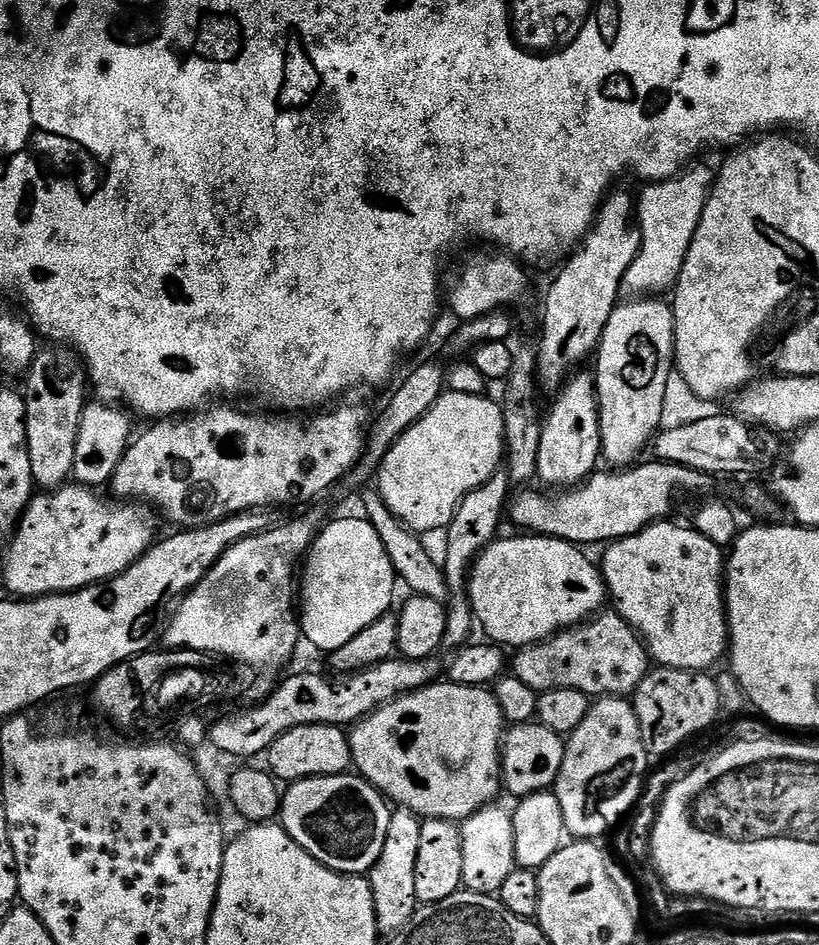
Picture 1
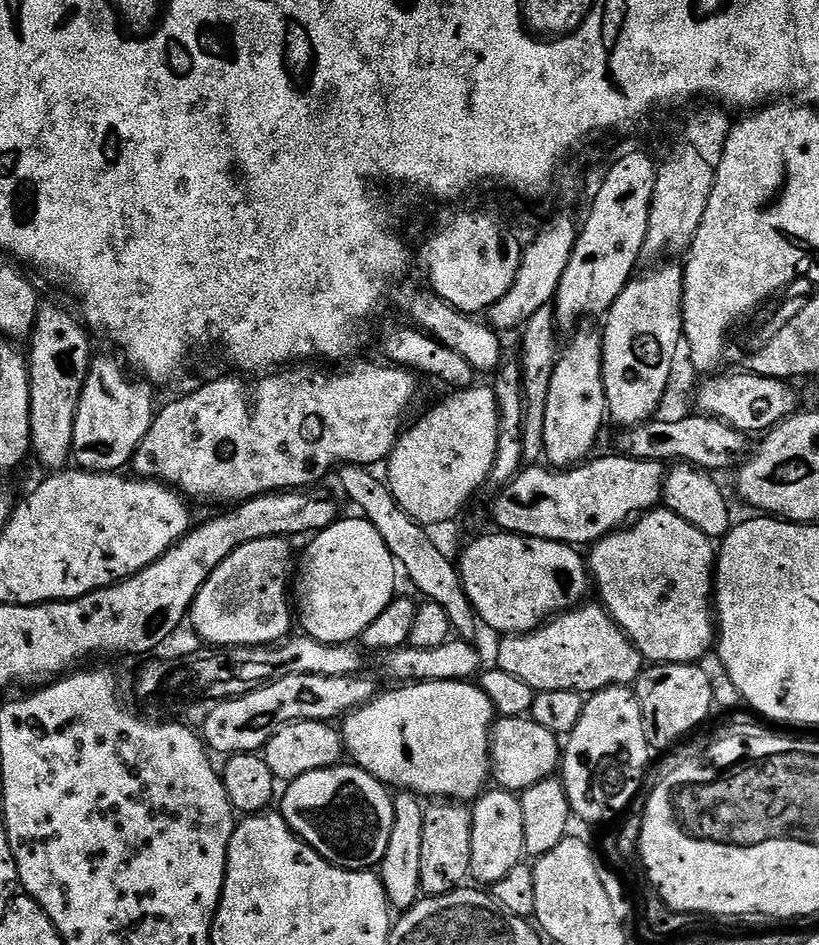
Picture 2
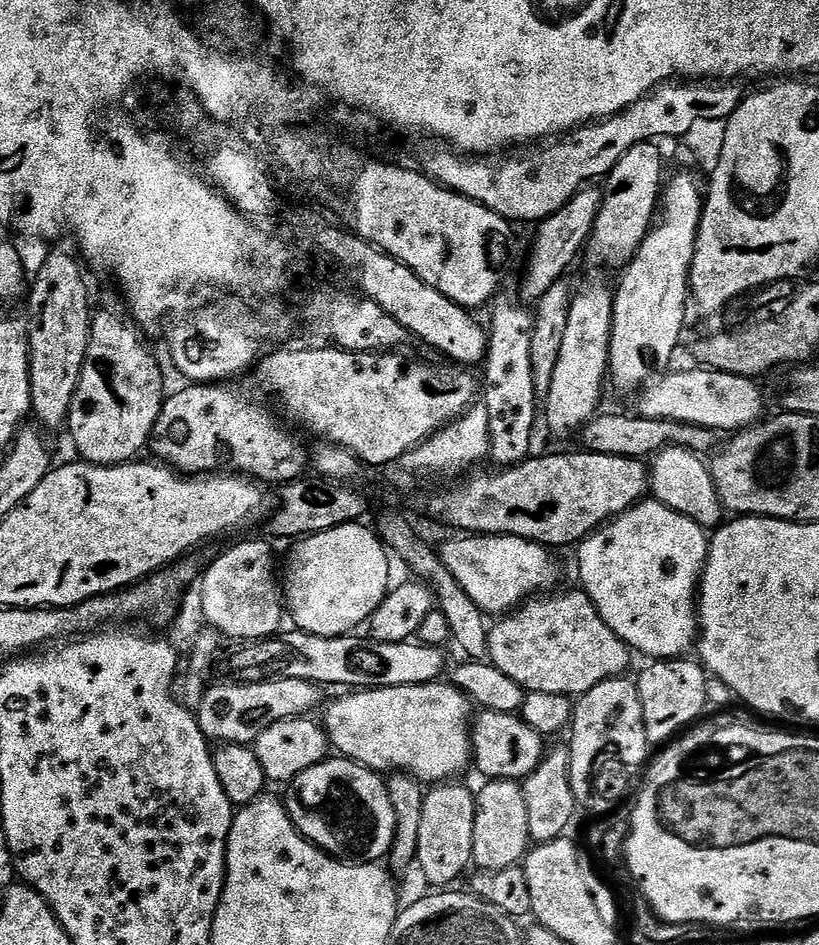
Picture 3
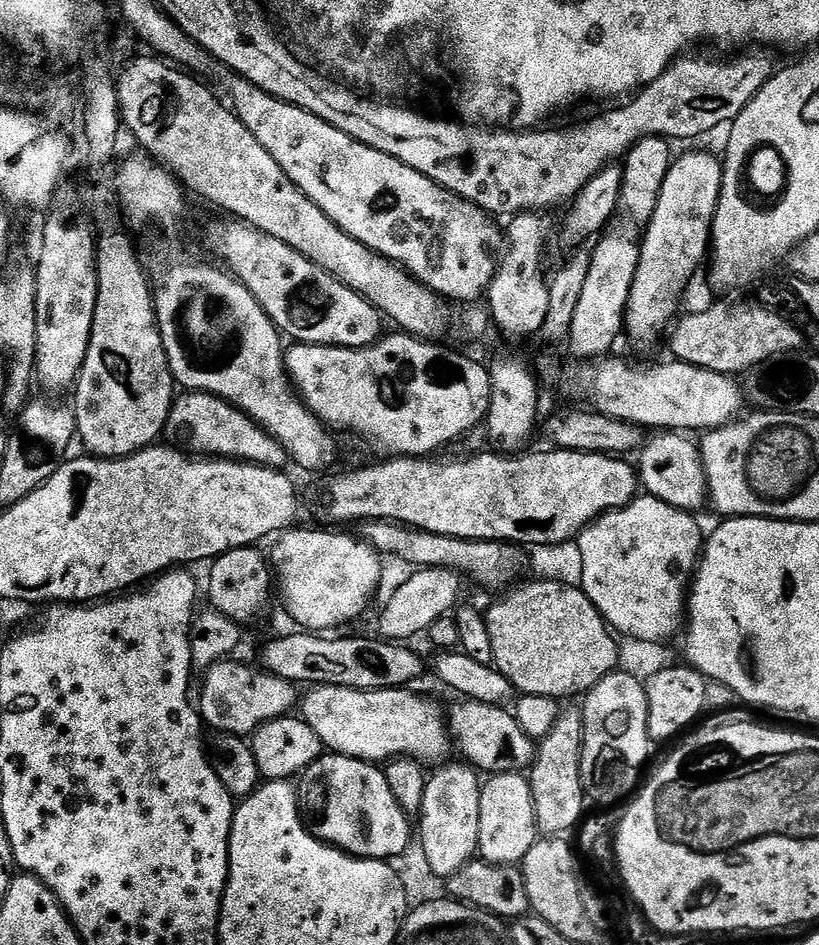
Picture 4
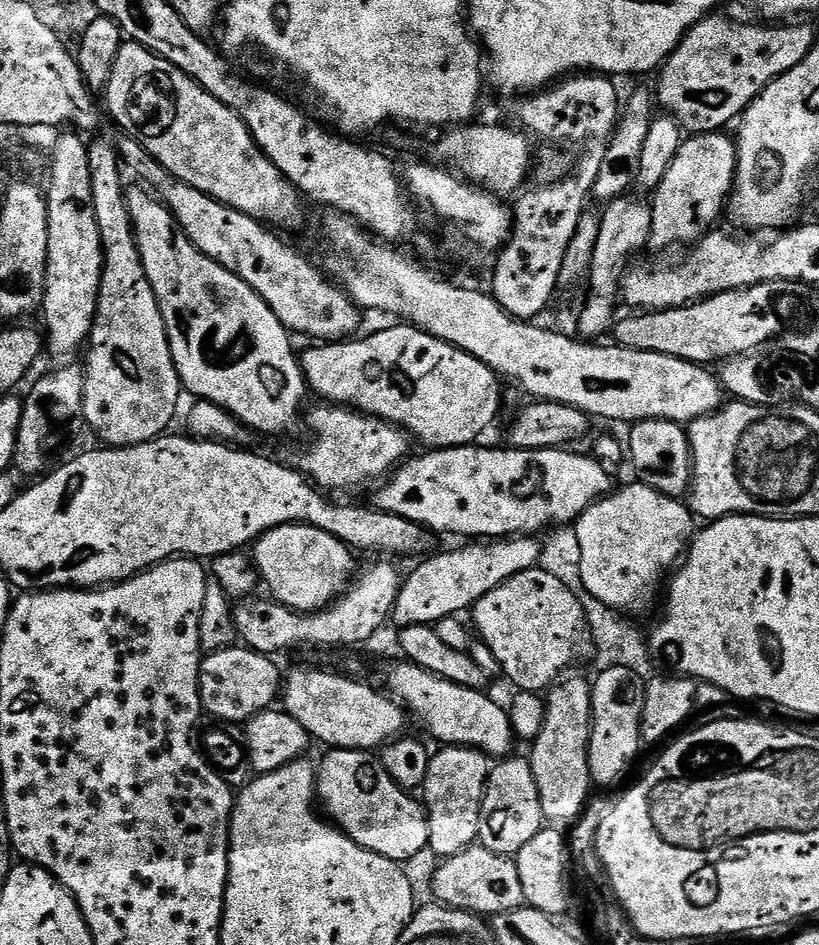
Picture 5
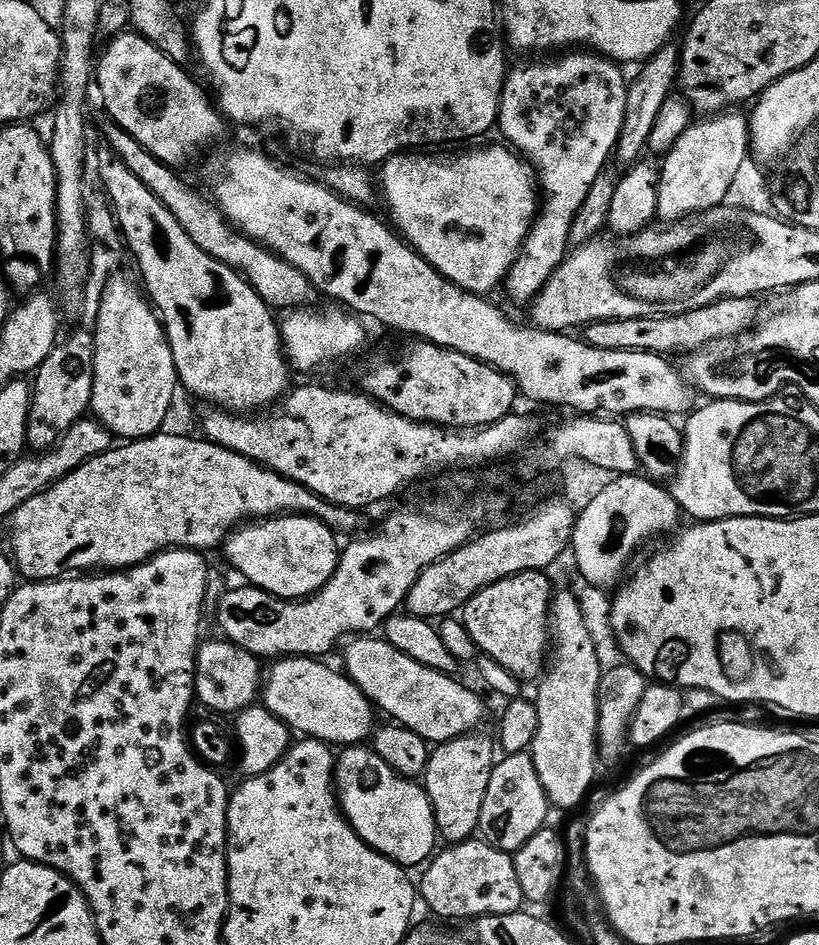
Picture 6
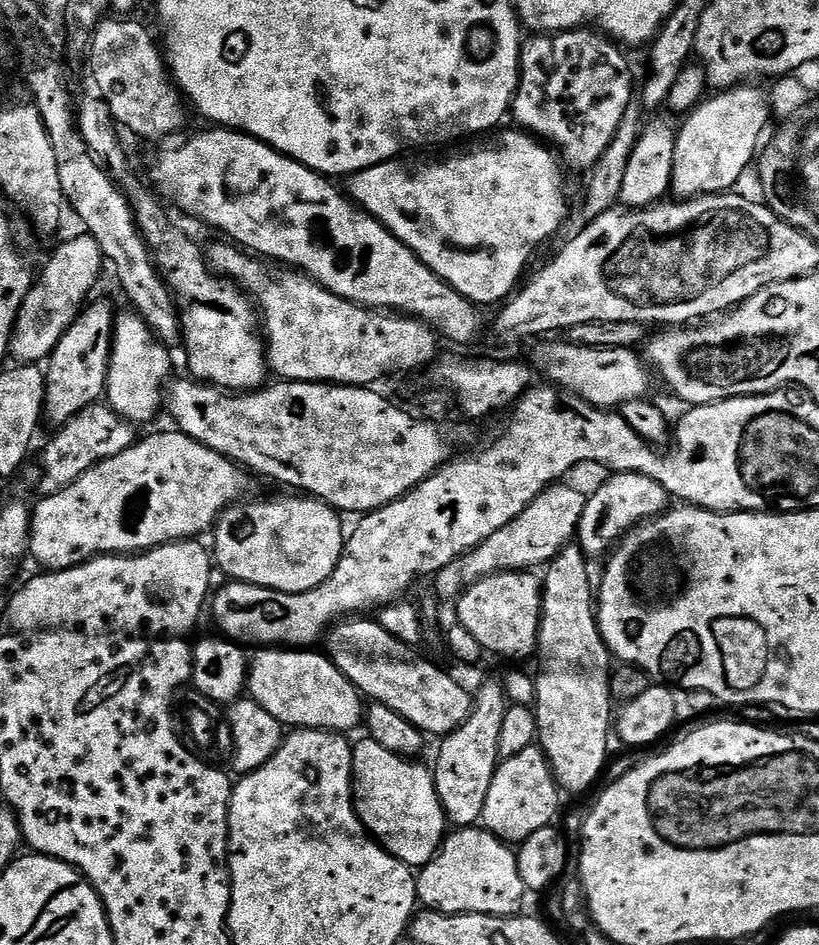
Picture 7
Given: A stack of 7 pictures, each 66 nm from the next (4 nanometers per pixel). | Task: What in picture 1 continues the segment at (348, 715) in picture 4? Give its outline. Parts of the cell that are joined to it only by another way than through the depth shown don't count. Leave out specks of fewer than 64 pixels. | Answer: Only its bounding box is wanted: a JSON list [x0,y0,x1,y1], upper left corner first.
[350,682,506,822]

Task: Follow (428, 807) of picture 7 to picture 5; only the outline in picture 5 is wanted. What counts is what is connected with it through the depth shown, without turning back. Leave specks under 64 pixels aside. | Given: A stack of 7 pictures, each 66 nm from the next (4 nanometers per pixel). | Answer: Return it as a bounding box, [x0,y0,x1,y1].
[316,748,428,862]

